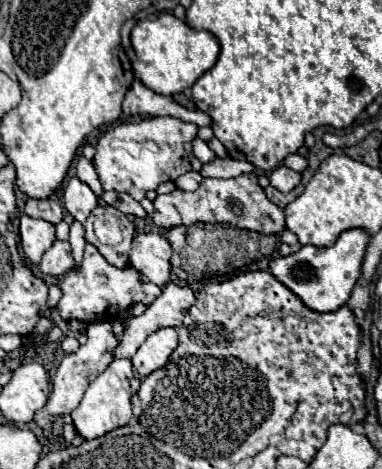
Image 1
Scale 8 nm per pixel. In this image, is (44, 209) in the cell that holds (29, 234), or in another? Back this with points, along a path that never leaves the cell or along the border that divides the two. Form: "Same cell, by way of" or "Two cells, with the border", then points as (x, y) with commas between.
Two cells, with the border (23, 213), (26, 213), (28, 216), (30, 216), (30, 218), (46, 220), (46, 222), (50, 222), (50, 224), (53, 224), (55, 227)

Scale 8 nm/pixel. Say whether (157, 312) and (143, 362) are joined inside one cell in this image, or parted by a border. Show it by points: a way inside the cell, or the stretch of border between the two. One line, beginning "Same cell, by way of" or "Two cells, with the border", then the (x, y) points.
Two cells, with the border (131, 359), (148, 336), (157, 332), (160, 328), (174, 327), (176, 329)

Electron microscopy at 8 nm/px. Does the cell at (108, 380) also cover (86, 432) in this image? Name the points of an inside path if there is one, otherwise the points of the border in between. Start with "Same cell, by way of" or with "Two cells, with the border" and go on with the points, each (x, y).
Same cell, by way of (97, 405)

